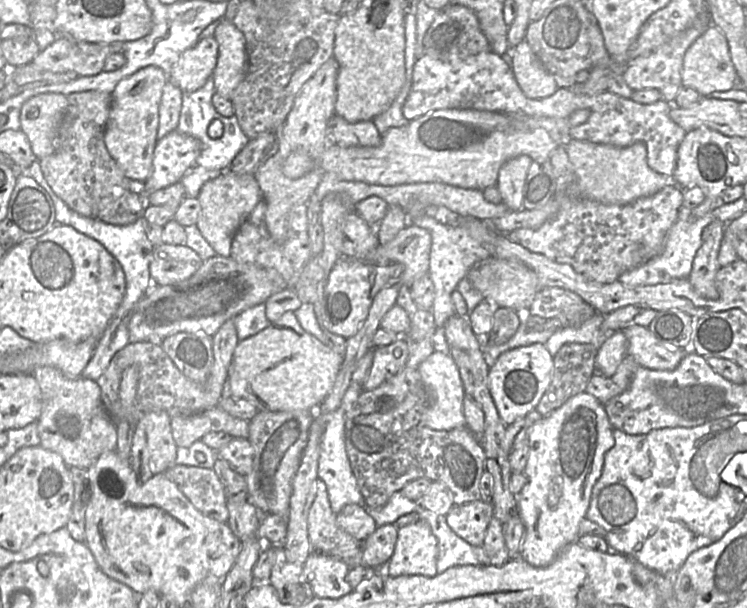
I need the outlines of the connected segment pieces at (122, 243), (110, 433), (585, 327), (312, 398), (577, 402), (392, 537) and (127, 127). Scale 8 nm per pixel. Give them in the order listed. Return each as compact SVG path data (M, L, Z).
M45 182L44 189L54 203L56 224L71 226L78 232L98 241L122 267L126 279L126 289L121 304L106 328L109 334L111 334L125 315L129 314L130 321L132 312L152 287L149 266L152 260L154 246L150 243L145 234L144 219L141 217L136 222L126 226L107 224L98 218L84 217L71 210L67 204L57 196L48 182Z
M48 366L36 368L32 375L39 384L43 401L36 421L41 447L59 454L68 467L83 469L88 469L102 453L116 451L116 425L102 403L96 381L83 376L70 379Z
M596 313L579 326L557 330L545 344L549 353L554 358L560 348L570 343L592 344L599 350L608 337L602 330L603 320L604 315Z
M286 311L257 334L238 342L227 379L227 393L251 402L258 411L314 411L331 392L344 357L306 332L293 311Z
M587 392L571 397L528 428L529 456L523 470L526 483L517 495L517 513L524 524L524 538L519 557L530 565L548 566L563 548L579 537L579 524L588 510L592 488L601 476L606 453L615 444L613 430L604 405Z
M394 524L377 527L376 530L362 542L363 566L375 569L385 568L393 555L397 535L398 529Z
M147 66L120 80L111 93L104 142L123 174L135 183L142 184L152 172L153 152L158 140L159 104L166 82L167 76L161 68Z

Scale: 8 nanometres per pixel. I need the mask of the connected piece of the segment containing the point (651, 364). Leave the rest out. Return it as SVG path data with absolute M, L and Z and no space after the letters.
M630 323L622 329L627 339L627 354L639 366L652 370L675 370L689 349L670 348L660 342L648 329Z

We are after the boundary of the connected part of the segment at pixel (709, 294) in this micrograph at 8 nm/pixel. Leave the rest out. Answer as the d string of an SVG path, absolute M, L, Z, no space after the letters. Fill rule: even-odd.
M715 220L710 224L710 236L703 241L693 260L689 281L695 292L706 299L717 300L720 296L715 278L721 266L718 263L720 245L726 224Z

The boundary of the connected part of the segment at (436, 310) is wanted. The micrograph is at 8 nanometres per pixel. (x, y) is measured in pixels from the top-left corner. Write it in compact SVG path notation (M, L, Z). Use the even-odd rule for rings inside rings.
M427 215L410 219L409 223L424 228L431 234L429 275L434 286L431 312L437 329L442 331L445 322L456 314L451 295L456 290L457 284L468 275L470 269L477 263L489 259L491 253L476 241L464 226L445 225Z

